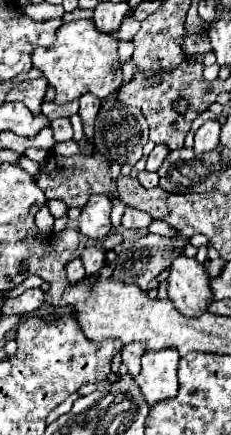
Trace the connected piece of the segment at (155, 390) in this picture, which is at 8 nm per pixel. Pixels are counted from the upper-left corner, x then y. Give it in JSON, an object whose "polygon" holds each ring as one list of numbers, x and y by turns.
{"polygon":[[150,351,142,355,142,371,134,377,134,383,140,387,146,403,154,407,160,401,172,399,178,391,178,351]]}

